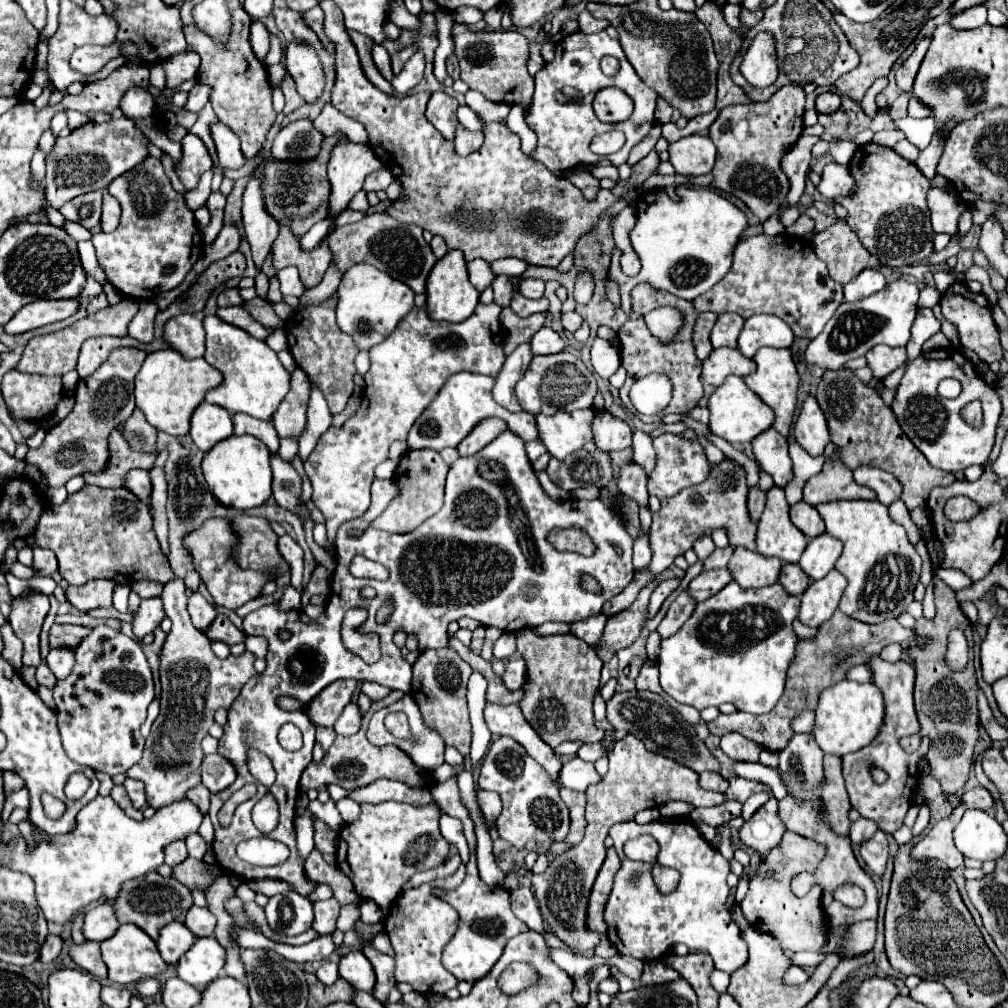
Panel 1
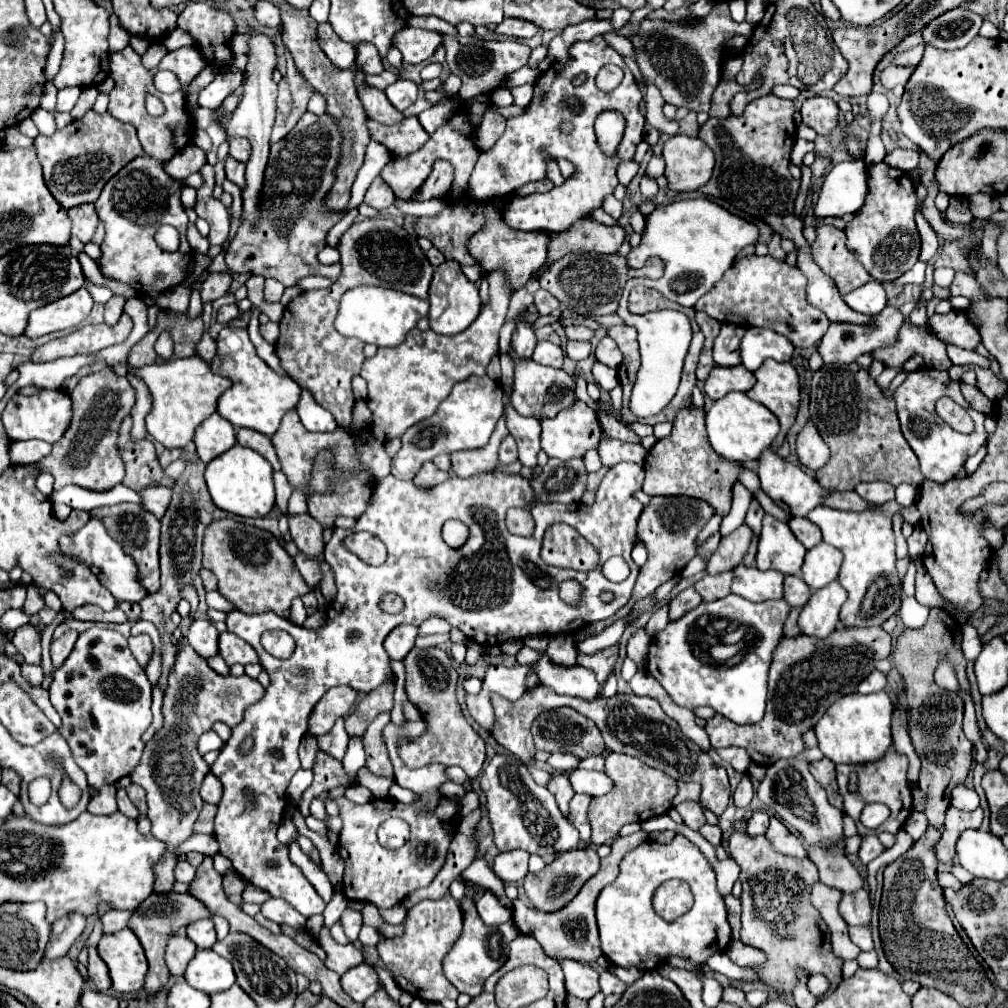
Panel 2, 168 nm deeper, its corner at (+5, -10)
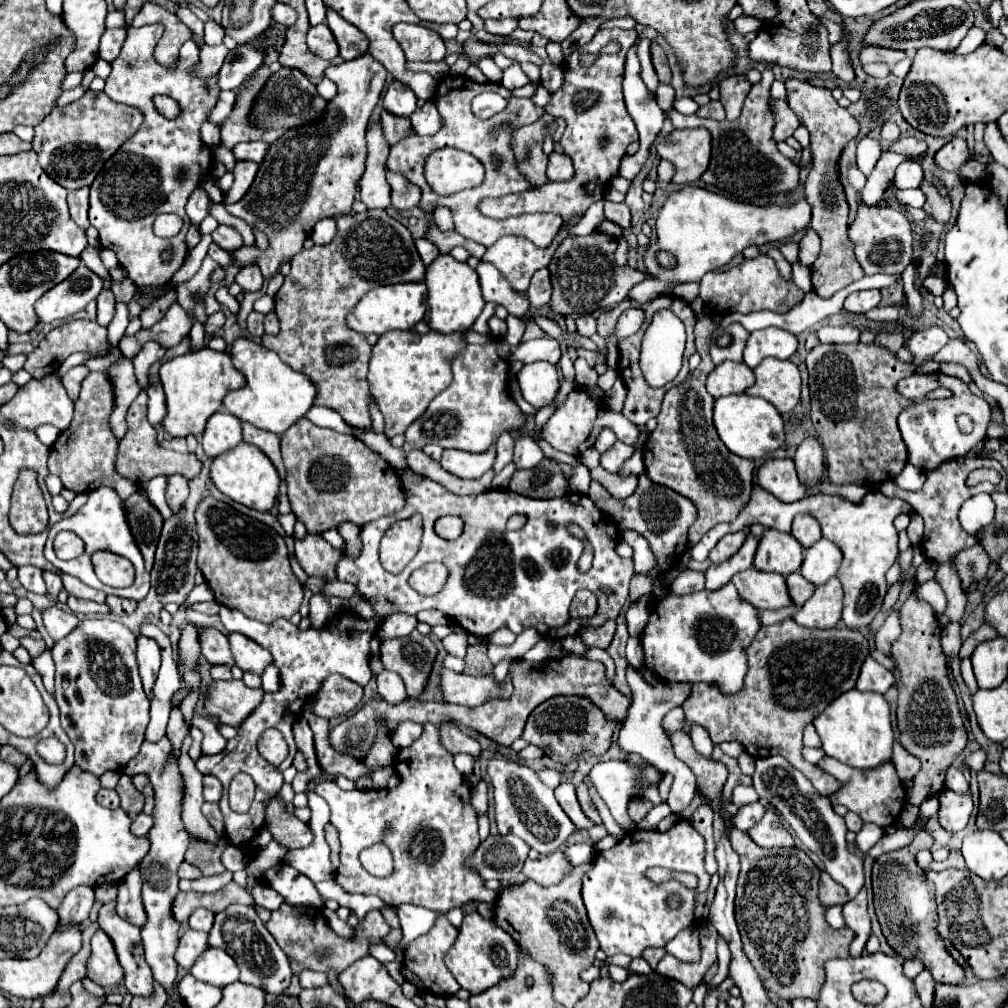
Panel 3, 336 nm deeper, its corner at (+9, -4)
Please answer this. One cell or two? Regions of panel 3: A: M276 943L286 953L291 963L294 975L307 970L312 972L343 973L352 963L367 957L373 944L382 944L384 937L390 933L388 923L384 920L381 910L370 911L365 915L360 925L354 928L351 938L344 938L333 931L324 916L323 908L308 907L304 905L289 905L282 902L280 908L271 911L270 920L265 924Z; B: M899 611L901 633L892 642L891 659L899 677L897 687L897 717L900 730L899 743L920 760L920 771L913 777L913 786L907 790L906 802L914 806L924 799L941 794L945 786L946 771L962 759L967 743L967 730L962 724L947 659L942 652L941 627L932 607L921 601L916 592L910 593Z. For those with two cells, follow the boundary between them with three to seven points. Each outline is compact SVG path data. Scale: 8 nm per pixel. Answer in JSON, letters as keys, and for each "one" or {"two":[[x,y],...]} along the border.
{"A":"one","B":"one"}

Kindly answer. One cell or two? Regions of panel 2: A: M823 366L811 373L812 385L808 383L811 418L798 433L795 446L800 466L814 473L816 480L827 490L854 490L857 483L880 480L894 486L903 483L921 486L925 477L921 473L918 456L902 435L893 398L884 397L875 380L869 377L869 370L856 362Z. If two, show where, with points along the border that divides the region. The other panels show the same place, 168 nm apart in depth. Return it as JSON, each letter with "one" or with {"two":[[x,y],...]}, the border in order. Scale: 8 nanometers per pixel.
{"A":{"two":[[810,419],[829,449],[829,456],[825,464],[814,473]]}}

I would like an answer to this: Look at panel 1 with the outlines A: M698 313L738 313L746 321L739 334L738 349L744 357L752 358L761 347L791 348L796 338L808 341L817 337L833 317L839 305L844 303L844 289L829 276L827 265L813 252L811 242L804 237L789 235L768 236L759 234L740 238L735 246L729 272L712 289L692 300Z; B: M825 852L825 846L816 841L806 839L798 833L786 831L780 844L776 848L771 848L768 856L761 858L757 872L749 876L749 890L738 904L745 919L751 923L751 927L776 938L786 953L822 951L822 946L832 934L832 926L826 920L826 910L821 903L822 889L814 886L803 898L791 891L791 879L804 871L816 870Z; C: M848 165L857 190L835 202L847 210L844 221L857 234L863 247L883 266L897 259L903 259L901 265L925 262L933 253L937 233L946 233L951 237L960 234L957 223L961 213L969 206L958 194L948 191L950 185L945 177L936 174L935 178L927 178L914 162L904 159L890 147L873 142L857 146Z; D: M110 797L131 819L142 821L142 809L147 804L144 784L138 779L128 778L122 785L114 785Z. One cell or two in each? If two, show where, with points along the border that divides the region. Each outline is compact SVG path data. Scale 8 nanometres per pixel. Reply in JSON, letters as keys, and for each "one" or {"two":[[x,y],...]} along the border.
{"A":{"two":[[745,319],[757,313],[774,314],[790,328],[795,338]]},"B":"one","C":{"two":[[947,190],[940,187],[932,187],[926,193],[929,224],[936,233]]},"D":{"two":[[122,784],[131,803],[141,810]]}}

